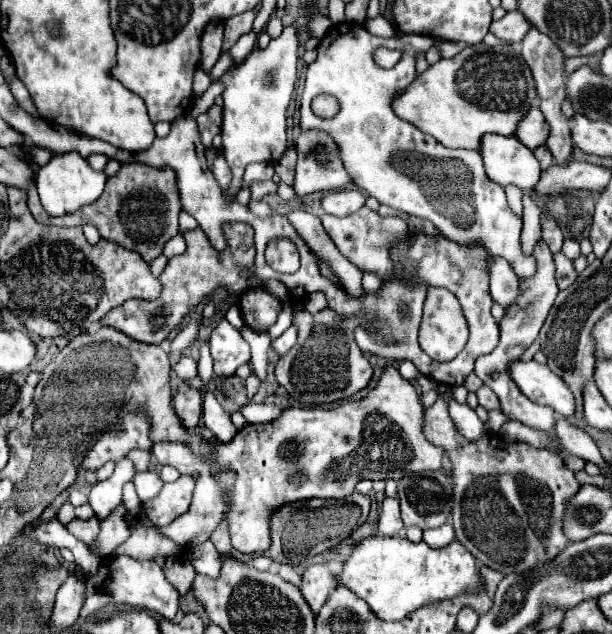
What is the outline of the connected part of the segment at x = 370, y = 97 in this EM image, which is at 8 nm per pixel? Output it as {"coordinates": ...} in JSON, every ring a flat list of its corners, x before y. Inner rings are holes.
{"coordinates":[[345,22,333,26,321,40,315,62,307,68,301,98,301,132,319,130,331,136,349,178,381,204,431,220,443,236,459,244,481,242,491,254,505,258,519,278,531,278,537,262,533,254,525,256,521,248,523,216,515,216,507,208,505,190,487,178,481,154,447,148,433,136,397,118,391,110,393,94,405,88,417,74,415,54,427,52,431,46,433,38,423,34,379,38,359,24],[377,48,403,50,403,58,393,68,381,68,373,58],[323,92,337,96,341,104,339,114,331,120,321,120,311,112,311,100]]}

